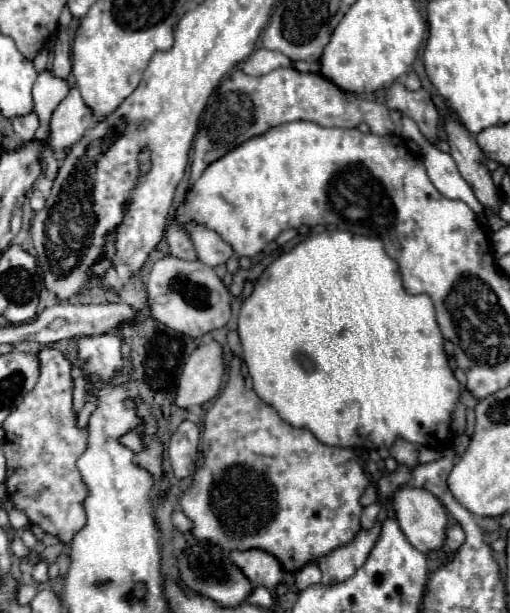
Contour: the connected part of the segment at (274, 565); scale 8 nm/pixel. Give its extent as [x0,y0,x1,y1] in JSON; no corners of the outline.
[229,551,283,589]

